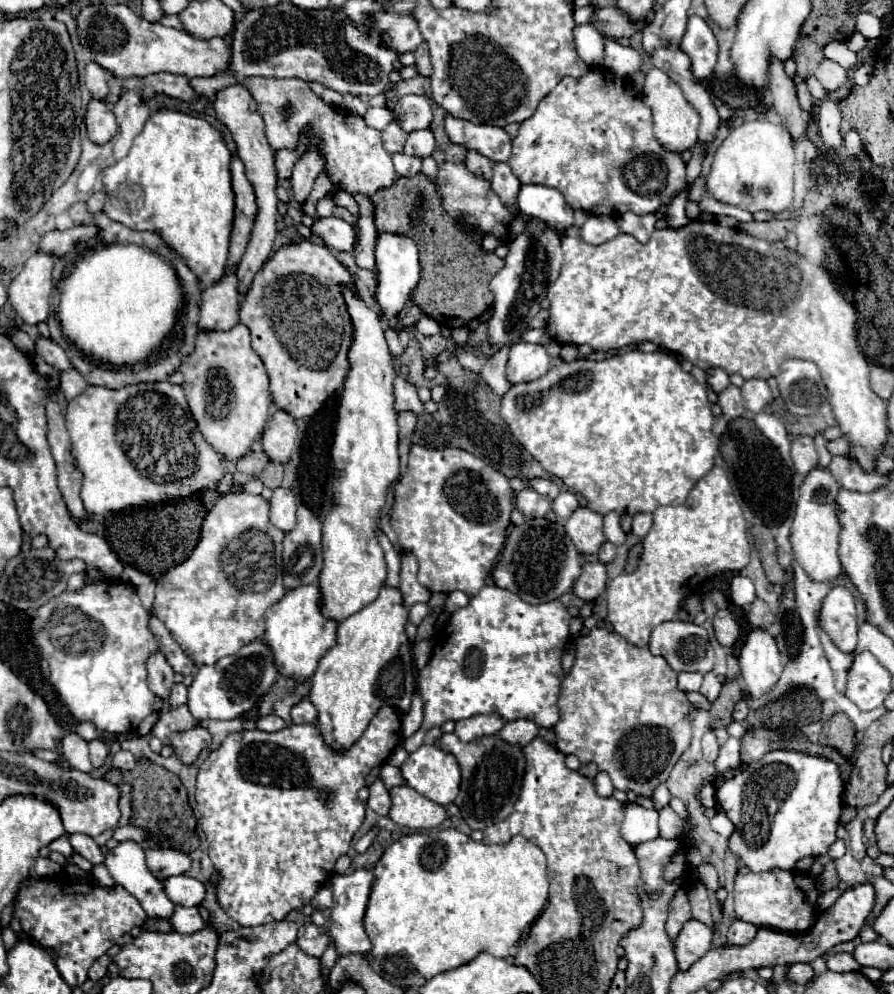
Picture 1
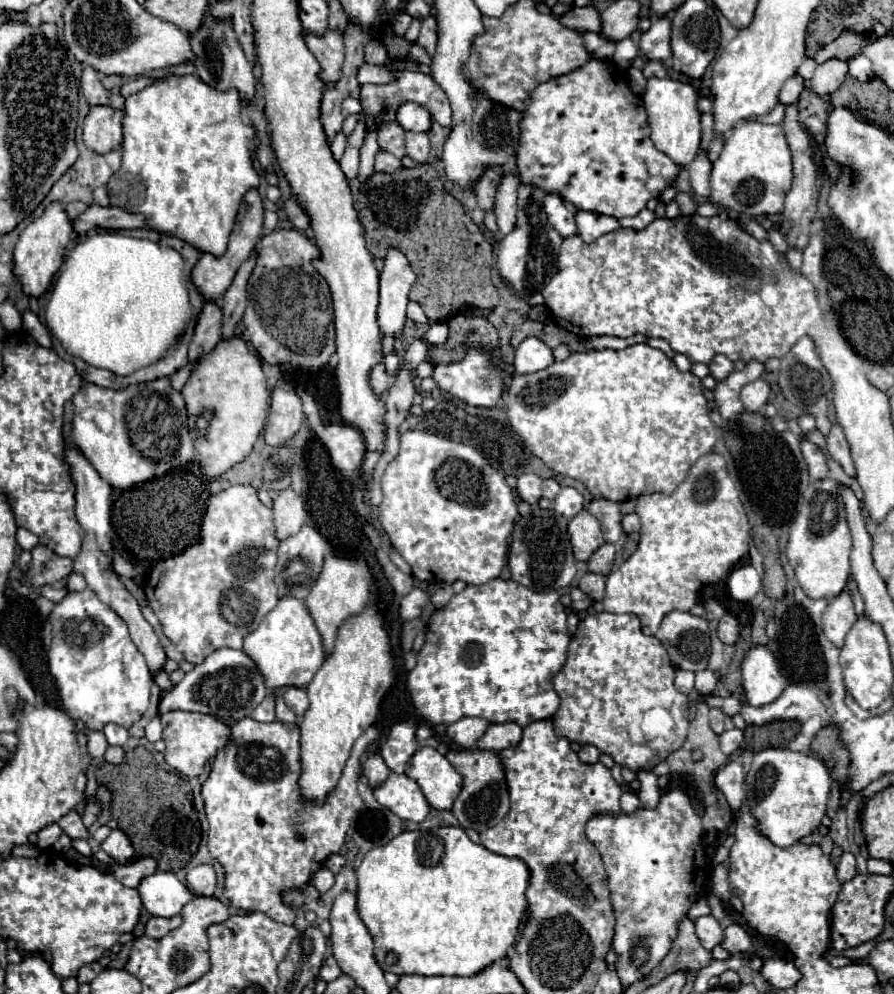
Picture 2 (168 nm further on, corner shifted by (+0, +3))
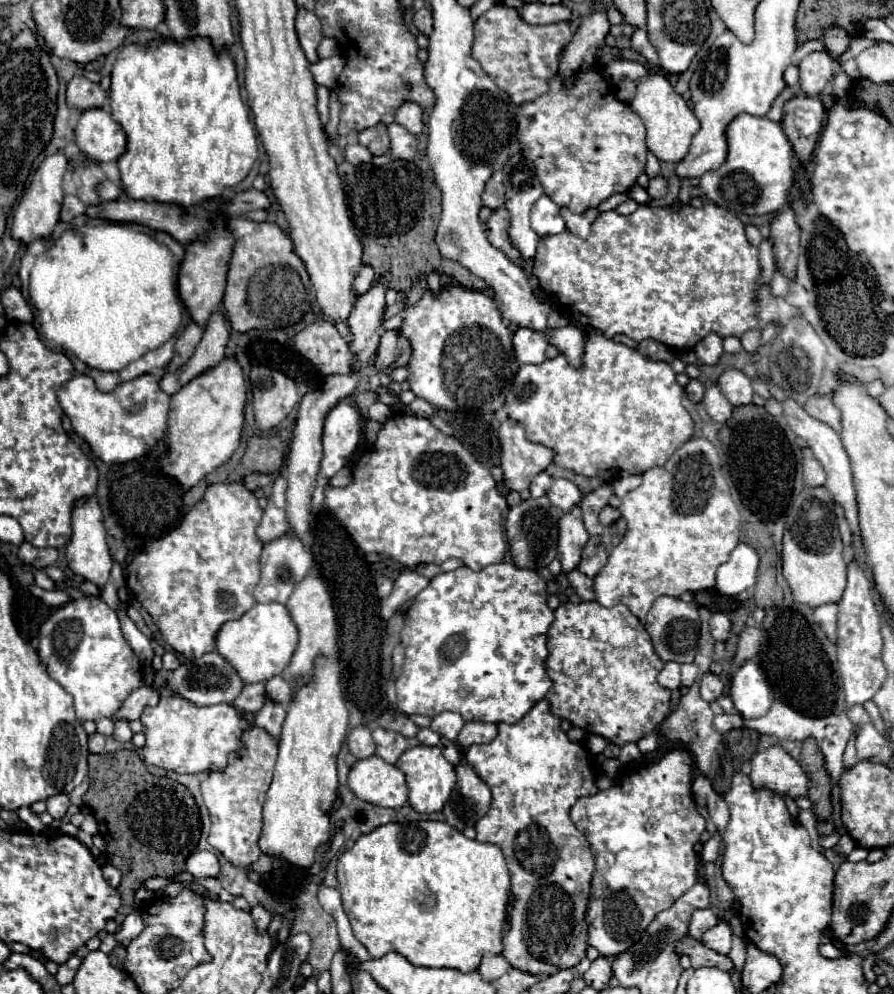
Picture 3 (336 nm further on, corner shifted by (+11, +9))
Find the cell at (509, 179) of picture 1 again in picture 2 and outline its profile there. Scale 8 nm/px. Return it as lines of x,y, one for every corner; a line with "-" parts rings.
512,173
502,175
502,179
498,183
494,211
498,217
498,229
502,235
510,233
516,223
516,189
518,189
518,185
520,185
520,181

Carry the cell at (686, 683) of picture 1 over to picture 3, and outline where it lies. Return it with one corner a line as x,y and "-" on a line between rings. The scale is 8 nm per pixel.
665,663
665,667
657,675
657,681
667,689
679,689
681,687
679,677
681,677
679,675
679,663

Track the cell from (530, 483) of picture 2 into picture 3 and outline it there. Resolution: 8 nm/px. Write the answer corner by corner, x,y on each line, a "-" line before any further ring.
505,419
501,423
499,443
503,481
511,491
527,489
531,479
537,473
545,471
555,457
555,451
551,451
549,447
527,441
523,425
513,419

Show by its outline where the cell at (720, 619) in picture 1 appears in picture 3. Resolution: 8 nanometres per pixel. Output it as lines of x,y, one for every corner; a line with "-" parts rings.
713,613
711,619
709,619
709,629
711,629
711,635
713,635
715,641
727,641
731,621
723,613

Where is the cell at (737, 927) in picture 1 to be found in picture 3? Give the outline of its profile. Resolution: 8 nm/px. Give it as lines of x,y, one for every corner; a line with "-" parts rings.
719,921
719,925
715,925
713,929
709,929
703,937
701,943
717,953
727,955
731,951
731,927
727,921

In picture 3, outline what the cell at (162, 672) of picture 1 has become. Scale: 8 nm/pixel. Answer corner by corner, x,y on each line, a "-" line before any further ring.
95,497
79,501
75,511
73,511
73,537
71,537
71,543
67,547
67,561
69,561
69,567
73,569
73,573
81,575
87,581
97,583
99,589
105,587
113,561
111,561
111,555
107,549
105,527
101,521
101,509
99,509
99,503

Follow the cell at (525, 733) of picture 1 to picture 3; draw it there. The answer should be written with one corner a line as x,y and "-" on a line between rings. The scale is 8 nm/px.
469,721
461,729
457,743
467,749
475,743
489,743
497,735
497,725
495,723
483,723
483,721

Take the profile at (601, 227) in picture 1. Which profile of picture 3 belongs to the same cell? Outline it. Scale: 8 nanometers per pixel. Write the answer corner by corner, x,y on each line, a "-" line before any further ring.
563,207
563,209
561,209
561,215
563,215
565,223
567,223
567,229
569,229
573,235
585,239
585,237
589,235
591,223
597,219
599,211
597,211
597,209
587,209
585,213
579,213
579,215
577,215
577,213
571,213
567,207

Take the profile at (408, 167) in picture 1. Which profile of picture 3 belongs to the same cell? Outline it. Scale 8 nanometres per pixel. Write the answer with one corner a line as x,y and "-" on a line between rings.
347,145
343,151
343,157
351,165
361,165
361,163
367,163
371,159
371,153
363,145

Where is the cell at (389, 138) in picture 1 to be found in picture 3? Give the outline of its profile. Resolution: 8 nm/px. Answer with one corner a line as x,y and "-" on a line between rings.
379,123
375,127
369,127
359,133
359,143
365,145
371,155
385,155
389,151
389,135
387,135
387,125

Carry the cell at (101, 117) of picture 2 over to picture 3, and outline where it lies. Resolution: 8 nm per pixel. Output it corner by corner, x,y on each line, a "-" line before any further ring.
89,109
81,113
75,137
83,157
97,163
117,161
127,149
125,131
103,109

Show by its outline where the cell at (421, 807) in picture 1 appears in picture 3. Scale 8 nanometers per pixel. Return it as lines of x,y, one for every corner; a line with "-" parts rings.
377,755
357,759
349,769
347,785
355,797
379,807
399,809
407,803
405,775
395,765
385,763

